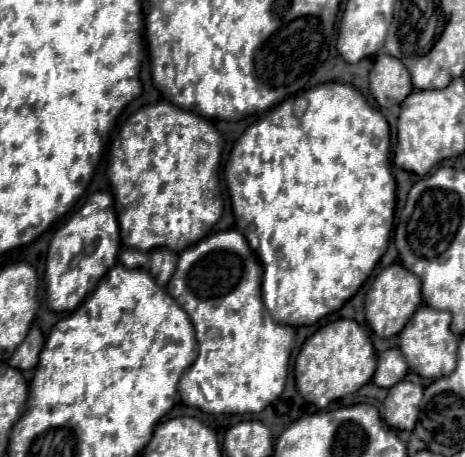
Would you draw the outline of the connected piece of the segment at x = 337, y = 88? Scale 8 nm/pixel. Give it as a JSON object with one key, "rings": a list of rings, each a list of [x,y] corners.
{"rings":[[[326,82],[310,88],[308,92],[301,92],[298,95],[290,96],[266,112],[262,120],[252,124],[234,144],[230,152],[230,160],[224,168],[224,178],[228,186],[228,194],[232,200],[232,210],[236,216],[236,228],[252,250],[256,252],[263,268],[262,278],[262,300],[272,318],[278,324],[288,326],[310,326],[316,324],[326,314],[336,312],[344,302],[348,302],[364,284],[364,280],[372,274],[374,266],[382,258],[382,254],[388,248],[390,230],[394,224],[394,206],[396,206],[396,180],[392,176],[390,168],[390,130],[386,118],[380,114],[380,110],[372,108],[366,98],[350,84],[342,82]]]}

